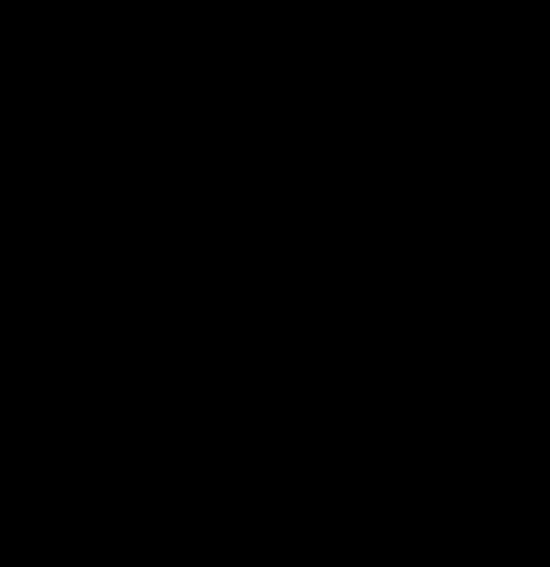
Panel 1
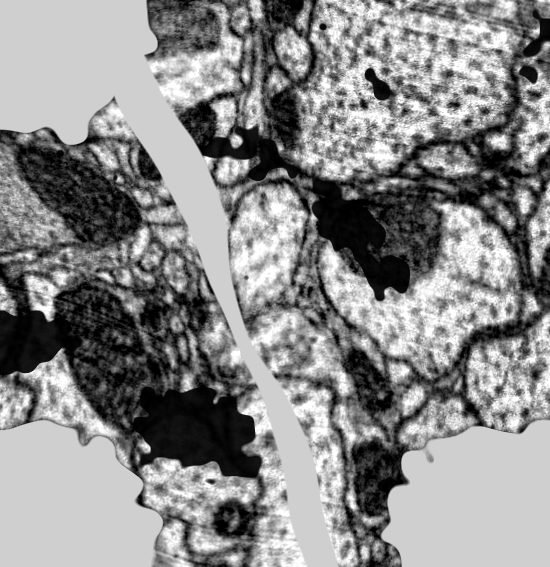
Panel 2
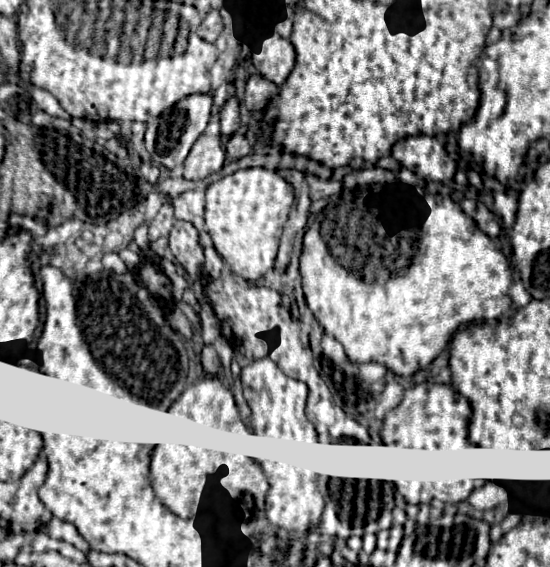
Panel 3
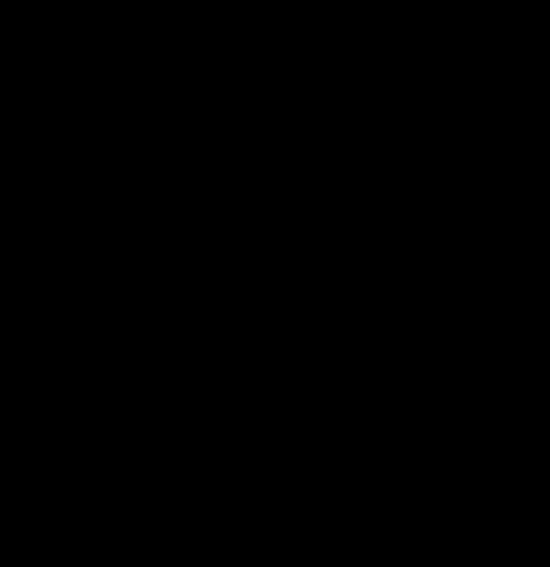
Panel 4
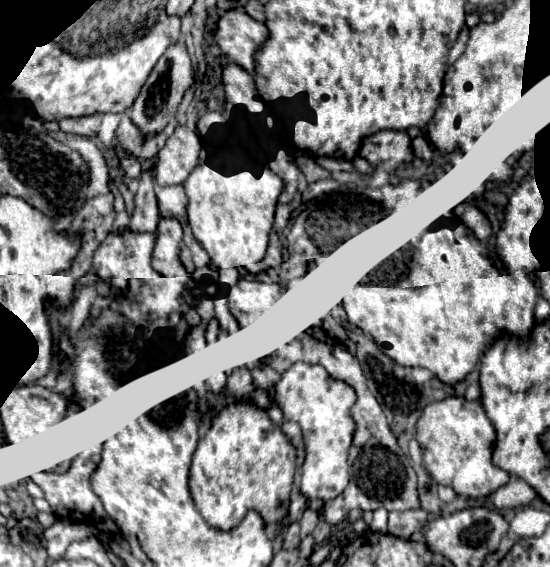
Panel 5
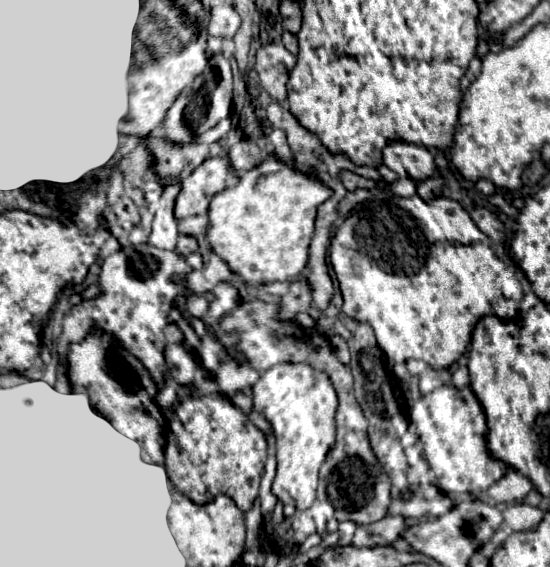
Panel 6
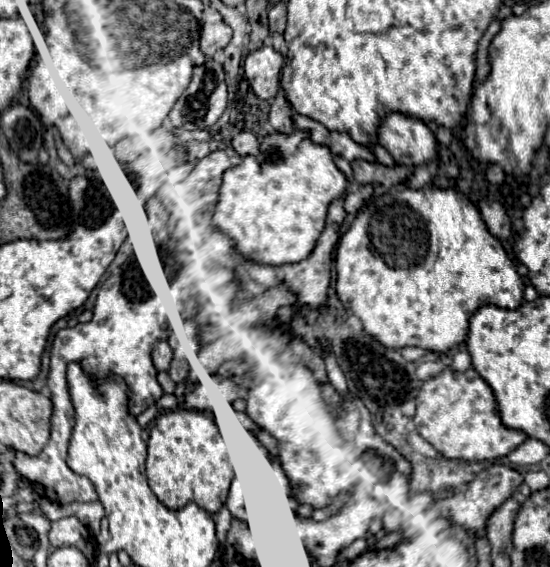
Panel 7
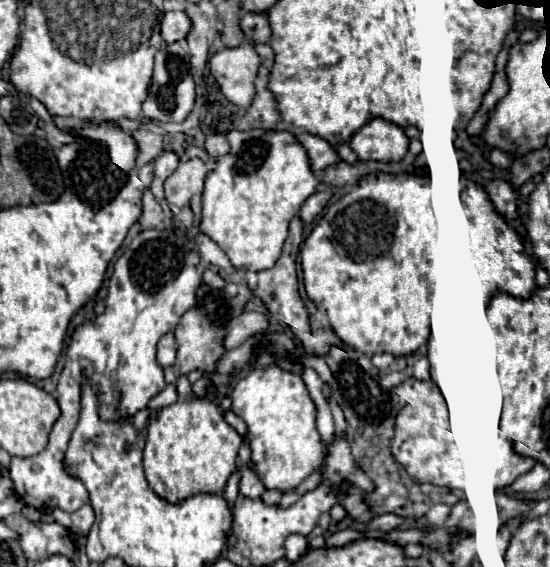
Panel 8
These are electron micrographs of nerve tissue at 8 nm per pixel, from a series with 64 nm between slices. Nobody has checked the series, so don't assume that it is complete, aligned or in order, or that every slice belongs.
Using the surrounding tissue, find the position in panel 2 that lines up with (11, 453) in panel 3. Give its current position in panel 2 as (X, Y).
(0, 418)

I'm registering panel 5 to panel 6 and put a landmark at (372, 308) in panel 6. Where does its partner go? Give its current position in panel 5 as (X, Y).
(378, 315)

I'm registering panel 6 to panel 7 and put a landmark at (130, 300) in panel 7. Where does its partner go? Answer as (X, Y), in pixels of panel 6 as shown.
(133, 284)

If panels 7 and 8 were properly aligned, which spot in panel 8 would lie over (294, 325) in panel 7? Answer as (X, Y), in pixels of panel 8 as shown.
(291, 341)

